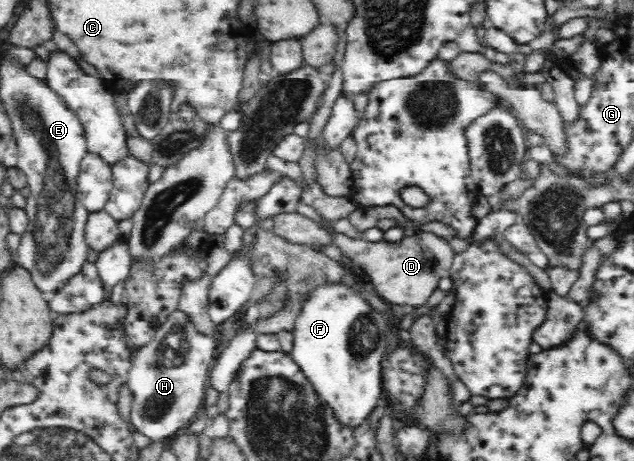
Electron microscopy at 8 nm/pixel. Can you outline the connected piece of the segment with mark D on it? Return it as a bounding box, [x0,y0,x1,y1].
[332,232,456,307]

